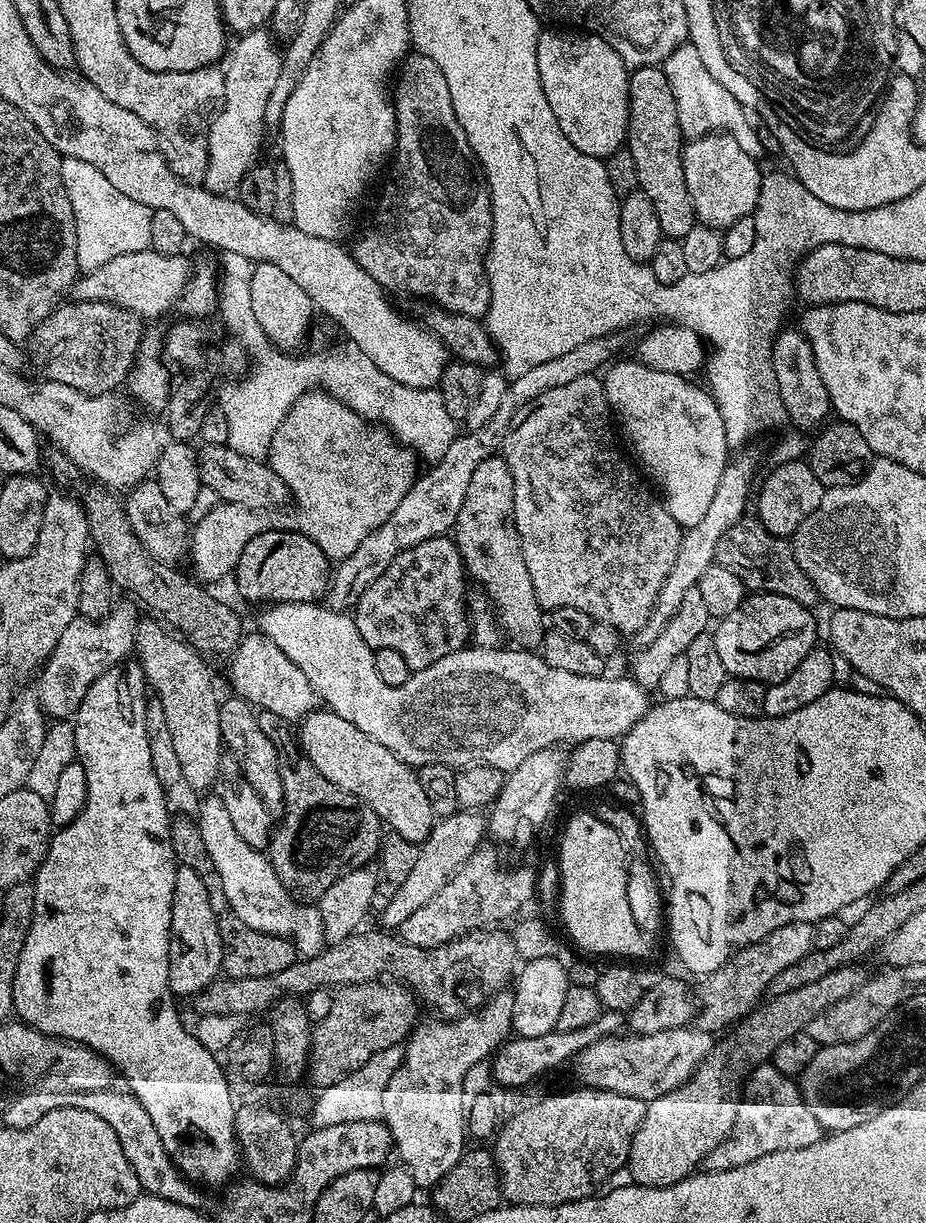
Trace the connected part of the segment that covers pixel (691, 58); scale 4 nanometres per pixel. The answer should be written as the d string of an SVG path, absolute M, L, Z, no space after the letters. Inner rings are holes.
M686 42L670 54L662 65L666 74L666 82L670 82L670 90L674 90L674 102L678 106L678 126L685 141L697 140L699 136L708 136L712 132L726 132L746 154L763 157L764 148L760 145L760 136L752 129L753 117L740 105L738 98L726 90L726 86L718 86L718 82L702 66L702 58L698 50L694 50L691 42Z

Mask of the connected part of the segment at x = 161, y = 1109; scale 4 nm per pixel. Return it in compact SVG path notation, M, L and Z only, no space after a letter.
M129 658L121 663L116 664L110 670L106 670L106 674L102 674L102 678L98 678L98 682L94 682L94 686L90 686L90 690L86 690L86 698L82 698L82 702L78 706L74 717L74 742L76 743L76 755L78 762L86 770L86 782L88 783L88 793L86 794L86 802L84 808L74 818L74 822L70 822L64 828L56 828L52 833L52 840L48 844L48 853L46 858L41 862L40 868L37 870L34 879L31 881L34 886L34 918L30 922L30 934L26 934L26 942L22 946L22 954L18 958L18 966L14 974L14 986L12 987L12 1007L15 1015L19 1017L25 1024L29 1024L34 1030L38 1030L47 1036L53 1036L59 1040L69 1040L71 1044L81 1044L90 1050L94 1050L99 1056L104 1056L108 1059L108 1063L112 1065L117 1073L124 1075L124 1080L127 1091L131 1095L138 1098L138 1102L142 1102L142 1106L146 1106L146 1114L150 1114L150 1118L154 1118L154 1128L158 1130L158 1138L162 1138L162 1144L166 1150L168 1157L176 1163L178 1171L192 1181L197 1186L205 1186L204 1184L224 1184L237 1175L236 1167L239 1169L242 1164L240 1154L240 1144L236 1141L236 1110L238 1107L237 1101L234 1099L232 1087L228 1084L228 1076L224 1072L224 1065L218 1059L217 1053L206 1050L206 1046L202 1046L202 1042L198 1042L195 1031L190 1030L180 1021L180 1012L176 1009L177 1001L174 999L170 986L168 985L168 947L170 946L170 922L172 921L172 903L174 902L174 874L178 867L178 861L174 850L170 846L170 811L168 812L168 800L166 797L166 789L158 782L158 774L154 774L154 762L150 762L150 746L148 745L148 731L146 730L146 710L150 703L149 697L144 697L146 693L146 681L144 678L144 668L135 659Z

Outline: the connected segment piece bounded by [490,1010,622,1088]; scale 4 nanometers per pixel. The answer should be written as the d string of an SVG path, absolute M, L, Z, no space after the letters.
M604 1010L601 1011L600 1017L593 1024L582 1030L554 1031L550 1034L540 1034L538 1038L513 1035L505 1040L491 1057L492 1072L502 1087L520 1088L523 1084L528 1084L531 1080L546 1075L559 1064L566 1063L567 1065L584 1047L590 1046L596 1040L602 1039L604 1036L617 1035L621 1031L620 1024L622 1028L621 1013Z

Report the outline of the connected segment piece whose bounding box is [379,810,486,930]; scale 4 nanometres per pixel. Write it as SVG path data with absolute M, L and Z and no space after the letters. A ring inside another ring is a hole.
M457 810L452 816L437 819L433 823L432 833L420 845L414 870L406 877L406 882L395 885L393 892L396 893L387 897L379 913L380 920L384 923L381 925L388 930L399 930L402 922L410 918L410 914L422 910L422 906L426 906L426 902L430 902L430 898L434 898L434 894L438 894L438 890L442 890L442 886L446 886L452 875L468 861L470 854L481 847L483 840L480 839L483 836L486 836L486 820L479 811Z

